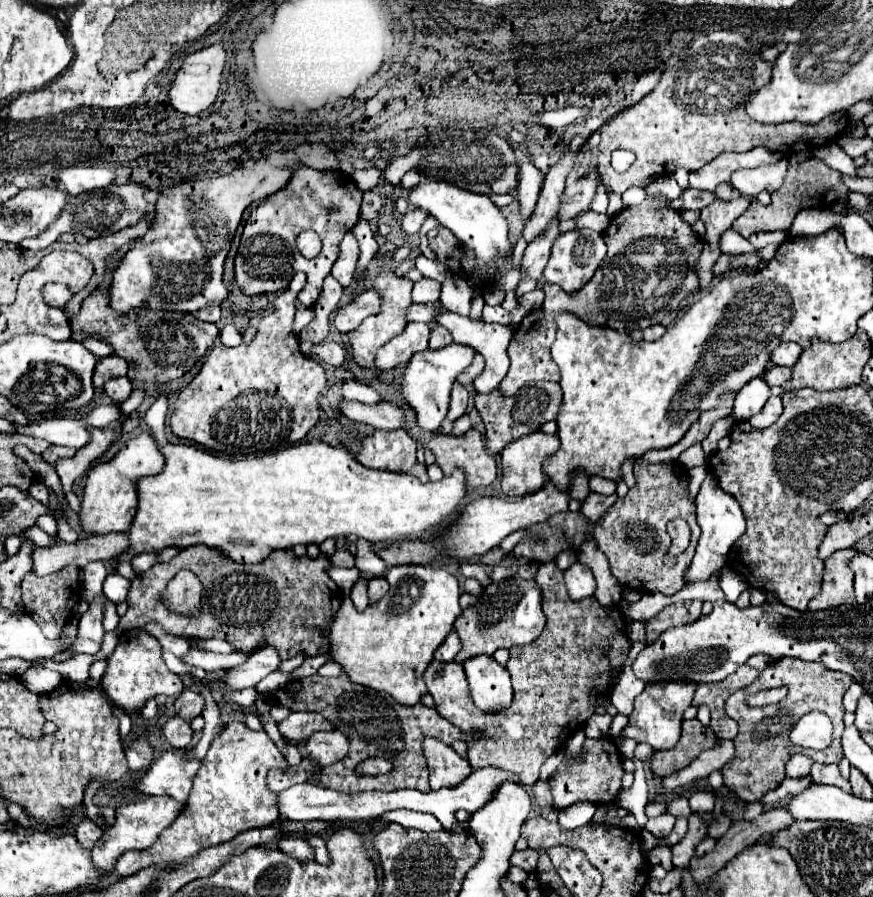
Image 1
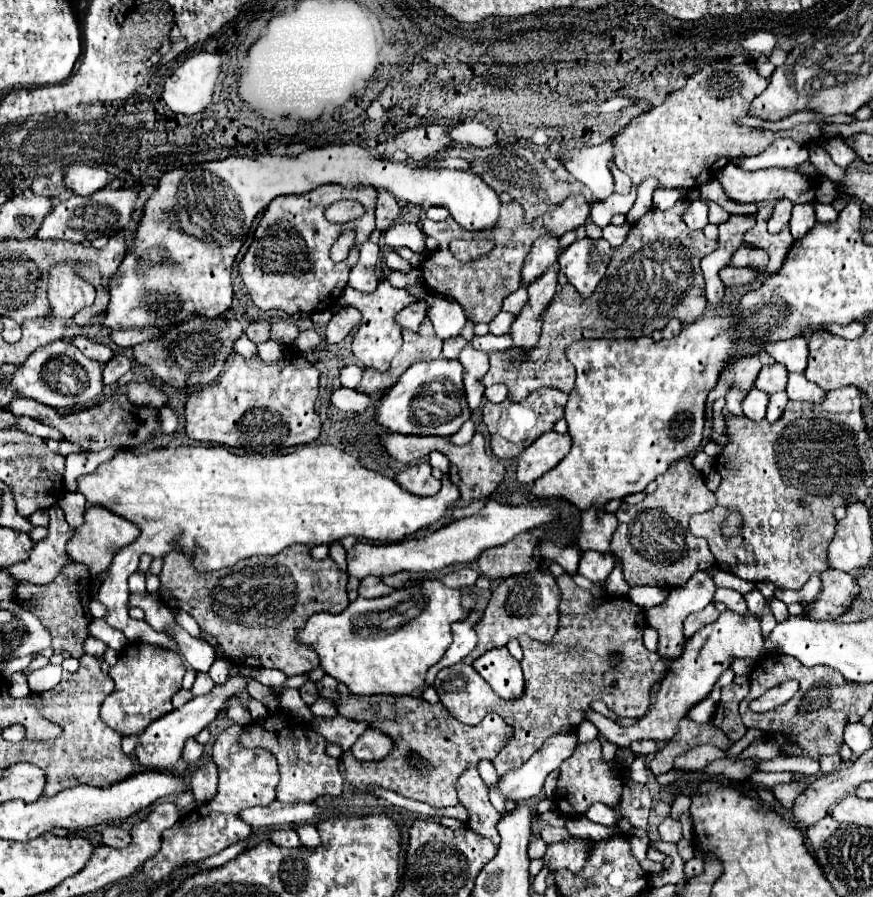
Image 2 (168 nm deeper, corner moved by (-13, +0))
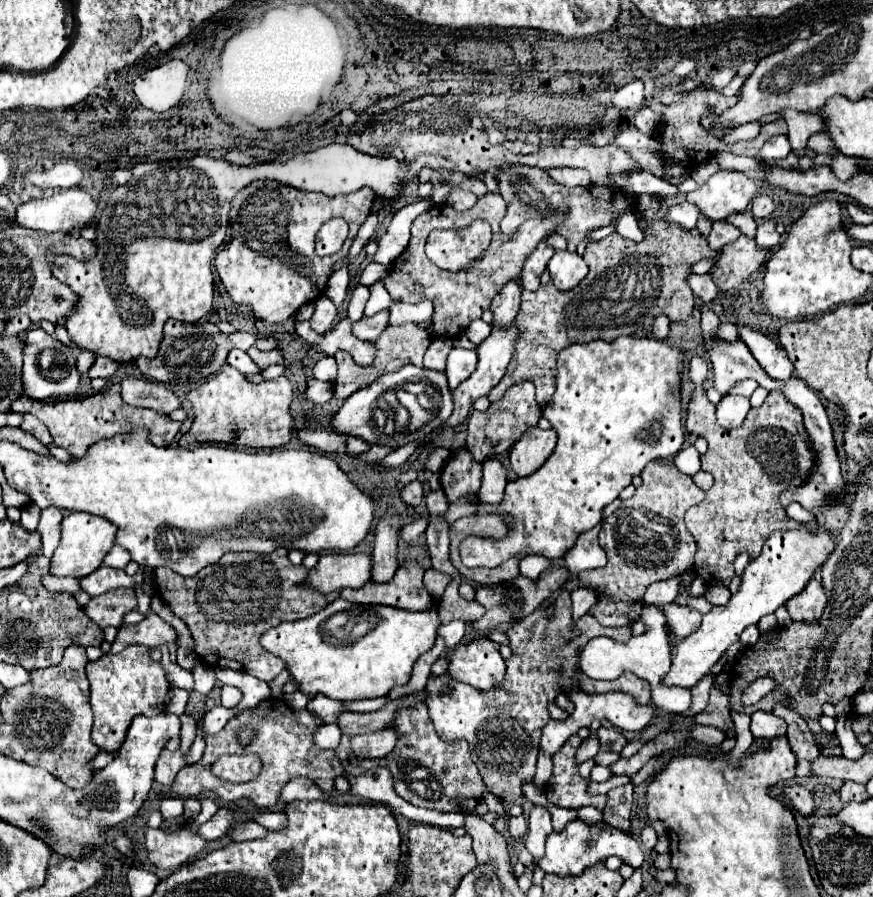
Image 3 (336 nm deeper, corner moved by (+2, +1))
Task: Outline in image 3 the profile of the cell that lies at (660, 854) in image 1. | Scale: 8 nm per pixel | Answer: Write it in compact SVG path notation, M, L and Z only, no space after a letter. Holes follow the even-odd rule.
M580 819L570 821L562 831L552 831L546 839L546 853L544 857L538 861L538 867L544 869L546 873L554 873L554 875L580 875L586 867L594 865L596 861L606 861L608 857L620 857L622 863L638 869L644 863L644 853L638 845L638 841L634 837L630 837L628 833L600 821L600 823L584 823Z

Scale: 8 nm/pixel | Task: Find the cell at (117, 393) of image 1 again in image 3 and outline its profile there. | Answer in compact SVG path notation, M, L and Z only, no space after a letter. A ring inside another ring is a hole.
M136 377L122 381L122 399L134 407L148 407L164 413L172 413L180 407L180 399L164 385Z

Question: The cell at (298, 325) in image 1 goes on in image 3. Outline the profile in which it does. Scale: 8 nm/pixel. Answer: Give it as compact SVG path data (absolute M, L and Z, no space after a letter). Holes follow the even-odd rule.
M170 321L164 327L164 339L160 345L160 353L154 359L146 359L140 357L136 359L140 371L156 381L162 383L202 383L206 381L210 375L214 375L216 371L220 371L220 367L226 363L226 355L230 349L238 347L242 351L248 351L254 345L256 337L246 333L246 331L236 331L232 335L222 333L214 323L196 323L196 325L186 325L180 321Z

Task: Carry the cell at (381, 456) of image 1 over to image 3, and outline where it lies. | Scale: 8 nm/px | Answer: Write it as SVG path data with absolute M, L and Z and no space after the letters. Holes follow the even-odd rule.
M412 481L412 483L408 483L408 485L400 491L400 497L402 497L402 501L404 501L406 505L410 505L410 507L418 507L418 505L422 503L422 499L424 499L422 483L420 483L420 481Z

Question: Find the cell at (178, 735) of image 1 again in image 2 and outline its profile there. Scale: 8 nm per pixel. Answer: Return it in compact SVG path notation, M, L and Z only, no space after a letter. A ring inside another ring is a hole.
M189 738L185 742L185 748L183 748L183 758L187 764L195 764L199 760L199 756L203 754L203 746L195 740L195 738Z

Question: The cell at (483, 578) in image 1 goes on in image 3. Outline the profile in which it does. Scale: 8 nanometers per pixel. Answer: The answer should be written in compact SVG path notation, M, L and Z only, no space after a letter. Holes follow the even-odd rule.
M428 569L426 575L424 575L424 587L428 589L428 593L434 597L434 599L440 599L446 585L450 583L450 577L436 571L436 569Z

